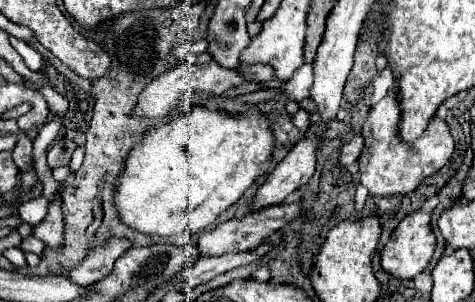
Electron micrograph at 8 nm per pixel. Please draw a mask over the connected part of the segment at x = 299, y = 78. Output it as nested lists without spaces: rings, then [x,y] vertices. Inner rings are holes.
[[[302,65],[294,71],[294,75],[278,87],[290,101],[302,101],[308,97],[308,89],[312,85],[312,65]]]

